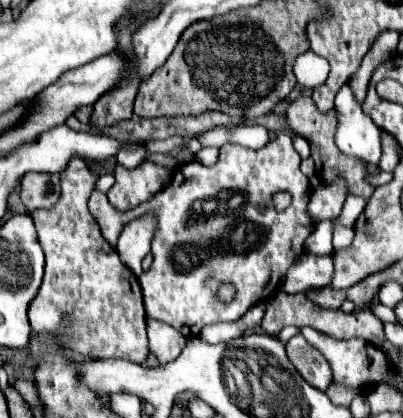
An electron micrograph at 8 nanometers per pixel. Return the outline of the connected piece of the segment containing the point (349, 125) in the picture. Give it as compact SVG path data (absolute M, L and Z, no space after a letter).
M348 84L336 94L334 108L338 112L336 144L344 154L366 160L369 165L379 165L382 154L382 130L362 112L362 106L354 100Z

